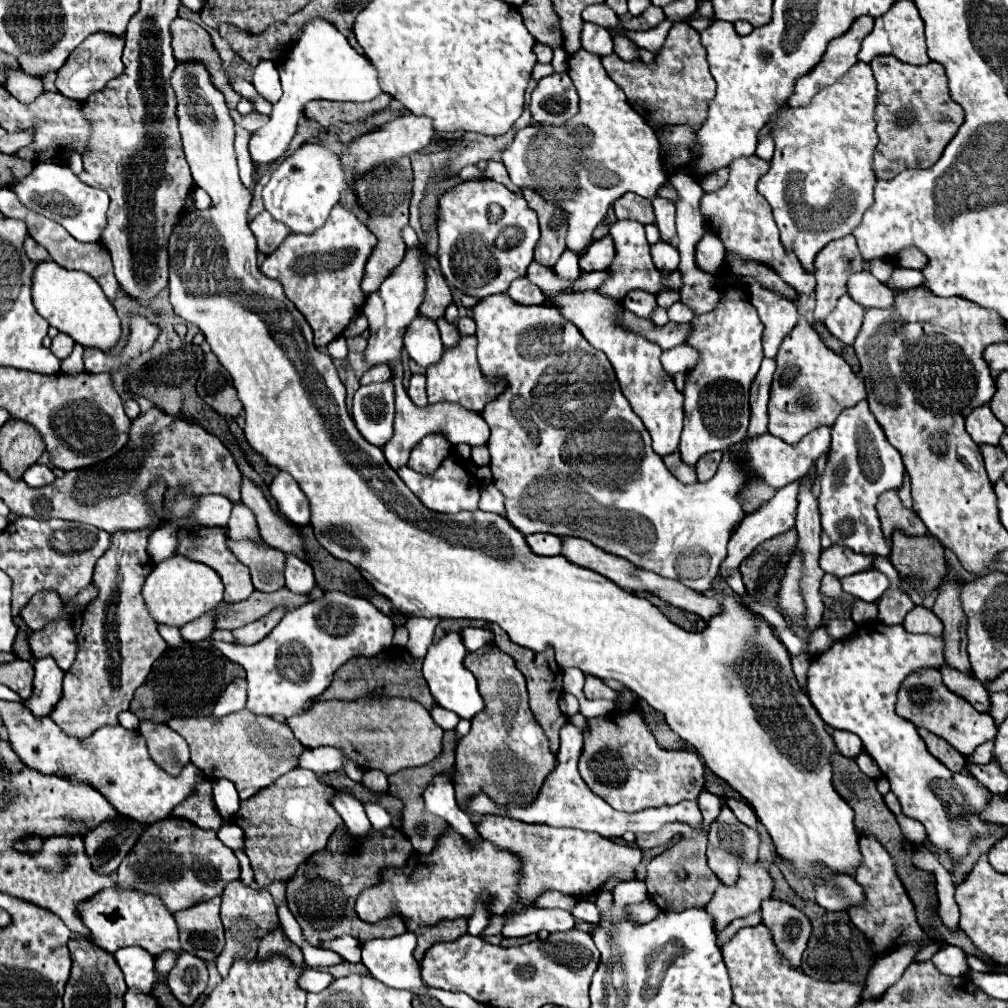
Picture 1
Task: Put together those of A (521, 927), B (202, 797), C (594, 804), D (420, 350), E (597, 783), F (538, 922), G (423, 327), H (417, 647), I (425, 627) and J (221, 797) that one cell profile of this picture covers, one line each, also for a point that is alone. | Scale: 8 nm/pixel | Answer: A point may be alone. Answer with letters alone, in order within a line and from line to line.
A F
B
C
D G
E
H I
J

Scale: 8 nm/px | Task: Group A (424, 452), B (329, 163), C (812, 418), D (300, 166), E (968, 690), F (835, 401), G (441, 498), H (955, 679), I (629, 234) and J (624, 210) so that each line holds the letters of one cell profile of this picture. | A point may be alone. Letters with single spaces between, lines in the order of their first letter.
A
B D
C F
E H
G
I
J

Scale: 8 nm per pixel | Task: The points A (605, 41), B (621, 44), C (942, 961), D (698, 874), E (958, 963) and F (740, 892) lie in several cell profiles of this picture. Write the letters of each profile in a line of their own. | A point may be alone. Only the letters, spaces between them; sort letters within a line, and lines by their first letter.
A
B
C E
D
F

